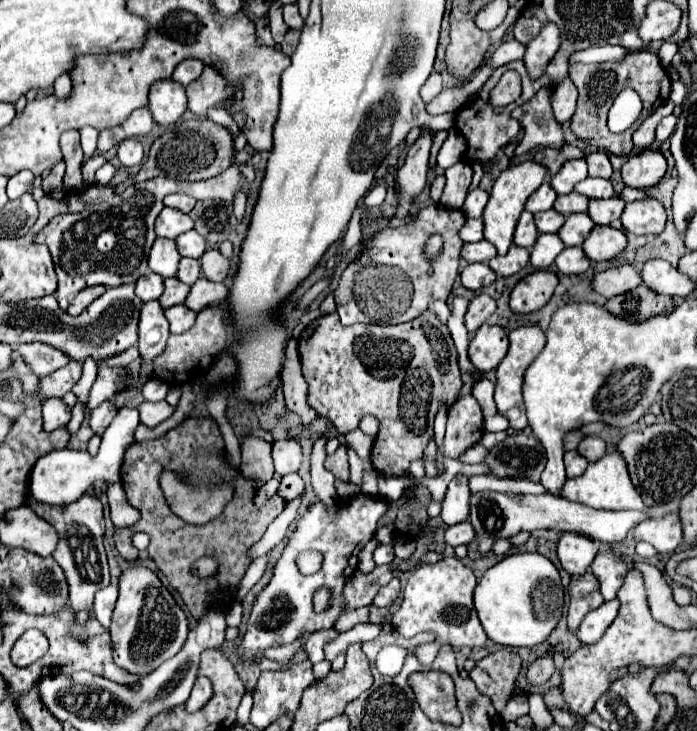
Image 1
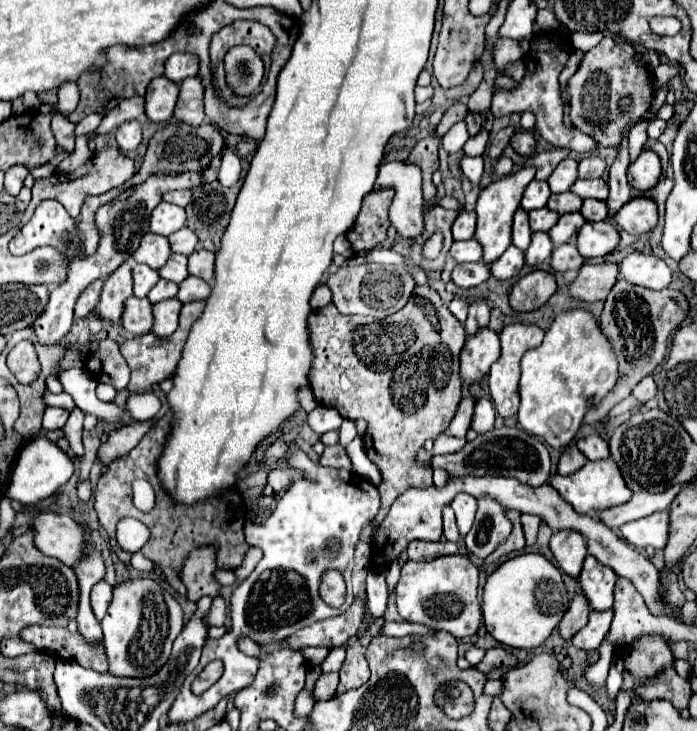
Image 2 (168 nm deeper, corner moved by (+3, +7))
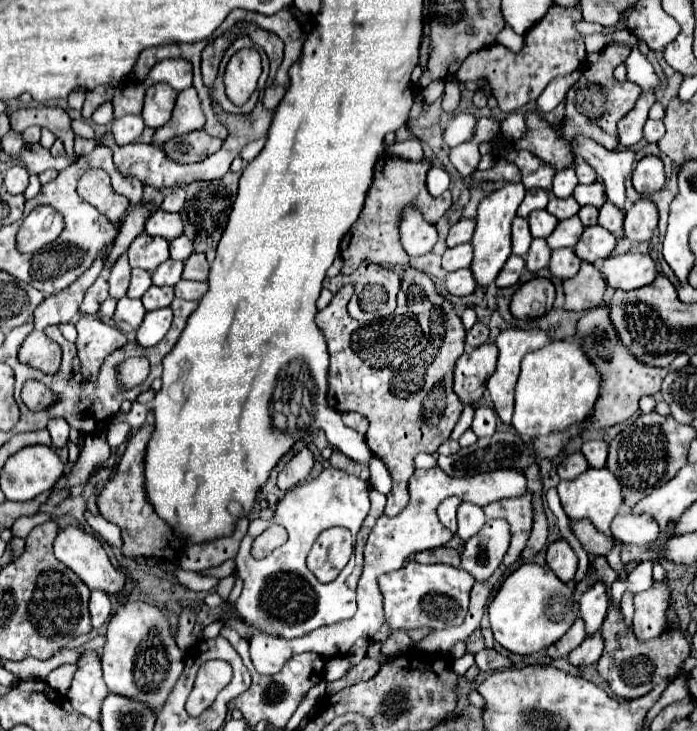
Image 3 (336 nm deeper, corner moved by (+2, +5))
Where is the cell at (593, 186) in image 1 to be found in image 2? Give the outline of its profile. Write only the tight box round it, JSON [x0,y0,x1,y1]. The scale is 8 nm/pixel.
[571,179,609,201]

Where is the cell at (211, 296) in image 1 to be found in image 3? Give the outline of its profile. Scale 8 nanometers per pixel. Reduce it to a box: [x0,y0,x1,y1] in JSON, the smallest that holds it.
[174,281,208,301]

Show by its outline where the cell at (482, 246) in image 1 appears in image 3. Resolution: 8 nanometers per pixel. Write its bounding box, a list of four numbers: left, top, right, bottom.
[442,243,472,271]

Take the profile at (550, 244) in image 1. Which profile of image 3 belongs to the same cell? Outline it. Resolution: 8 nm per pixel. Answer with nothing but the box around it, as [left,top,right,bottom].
[524,239,552,273]

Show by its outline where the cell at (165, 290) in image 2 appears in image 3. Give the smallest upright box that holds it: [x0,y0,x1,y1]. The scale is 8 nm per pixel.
[142,285,174,311]

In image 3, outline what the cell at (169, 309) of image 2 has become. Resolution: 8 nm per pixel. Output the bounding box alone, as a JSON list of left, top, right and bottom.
[136,307,174,347]

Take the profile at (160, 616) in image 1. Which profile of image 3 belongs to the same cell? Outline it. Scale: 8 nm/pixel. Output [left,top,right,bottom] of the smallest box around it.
[102,601,184,711]

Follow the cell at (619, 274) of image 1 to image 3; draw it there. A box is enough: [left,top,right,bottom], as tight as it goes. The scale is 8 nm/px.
[564,261,608,311]

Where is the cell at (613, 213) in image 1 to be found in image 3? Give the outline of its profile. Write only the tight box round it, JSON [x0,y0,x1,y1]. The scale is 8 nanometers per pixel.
[578,205,598,227]

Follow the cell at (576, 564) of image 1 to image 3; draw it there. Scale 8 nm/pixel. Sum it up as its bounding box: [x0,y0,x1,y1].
[546,539,578,581]

